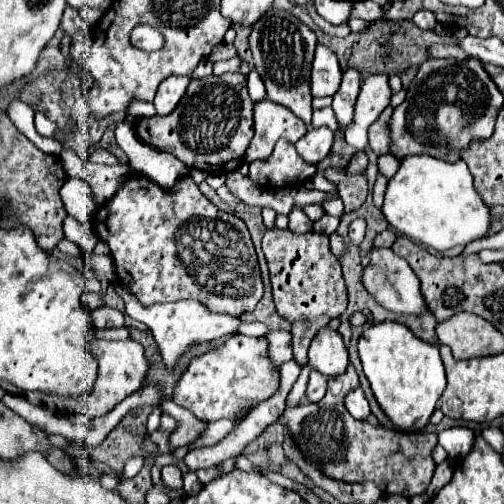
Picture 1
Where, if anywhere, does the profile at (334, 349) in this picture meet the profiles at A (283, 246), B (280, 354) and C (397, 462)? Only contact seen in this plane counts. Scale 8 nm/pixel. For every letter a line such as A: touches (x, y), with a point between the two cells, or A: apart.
A: touches (310, 340)
B: apart
C: touches (340, 373)

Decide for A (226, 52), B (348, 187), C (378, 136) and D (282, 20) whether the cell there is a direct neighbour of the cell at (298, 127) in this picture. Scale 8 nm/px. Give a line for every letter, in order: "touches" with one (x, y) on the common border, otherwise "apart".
A: apart
B: apart
C: apart
D: touches (288, 109)

